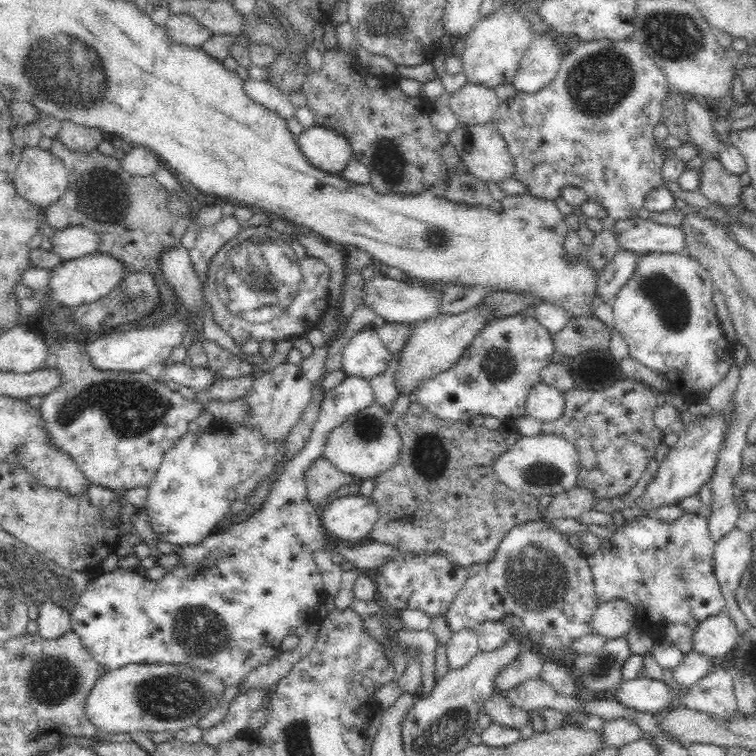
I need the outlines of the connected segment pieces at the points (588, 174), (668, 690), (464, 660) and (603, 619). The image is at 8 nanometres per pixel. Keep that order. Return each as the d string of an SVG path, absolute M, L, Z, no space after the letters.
M601 38L591 41L581 41L576 48L570 49L570 54L566 54L556 75L544 88L535 93L525 93L515 89L514 94L503 101L500 101L496 114L492 118L492 123L500 131L502 138L506 141L507 149L514 157L516 163L516 172L514 178L522 181L526 185L527 192L540 198L554 201L559 194L559 190L565 186L576 186L582 189L588 196L589 201L598 202L602 209L606 211L609 222L630 219L636 217L638 211L644 207L648 192L664 186L662 176L662 165L664 164L665 149L660 146L659 141L654 136L654 130L657 123L661 122L661 102L665 94L672 90L664 76L664 73L656 67L656 64L644 53L642 46L638 41L631 38L607 39Z
M643 676L623 681L615 694L616 700L624 706L652 713L668 708L676 698L676 690L664 680L651 680Z
M475 629L453 633L445 643L449 670L458 670L466 666L471 658L480 654Z
M613 598L602 601L592 618L594 632L606 636L608 640L628 634L635 624L636 611L628 599Z

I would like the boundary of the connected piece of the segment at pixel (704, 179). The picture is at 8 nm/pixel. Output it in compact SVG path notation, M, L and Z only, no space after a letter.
M704 157L699 170L697 190L712 203L723 207L740 207L743 186L738 175L726 170L718 159Z

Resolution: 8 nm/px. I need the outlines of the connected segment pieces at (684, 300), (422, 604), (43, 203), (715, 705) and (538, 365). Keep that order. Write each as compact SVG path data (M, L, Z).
M652 252L640 256L638 268L632 272L632 278L618 291L614 300L614 325L628 343L630 356L644 366L658 370L673 390L689 401L706 399L709 390L722 380L728 370L728 366L718 364L734 350L733 344L727 340L720 327L717 306L712 296L716 291L713 284L710 273L689 254Z
M398 549L396 554L389 556L387 561L380 563L375 569L369 573L373 582L375 583L377 598L382 604L393 612L400 612L409 608L410 610L421 610L424 614L430 616L430 618L436 618L436 616L446 616L450 604L456 598L456 594L459 594L460 590L464 586L470 573L466 571L465 566L460 566L452 559L446 557L444 554L438 552L405 552Z
M27 147L15 172L14 186L22 199L44 210L63 197L69 180L64 161L49 150Z
M713 666L696 685L686 688L682 704L710 713L716 720L730 718L737 711L732 673Z
M520 312L515 315L490 319L474 335L472 342L468 343L453 370L442 372L436 380L422 382L413 399L418 400L429 412L443 420L468 422L474 416L482 414L484 417L500 418L503 424L506 424L512 418L526 415L525 404L528 391L535 384L541 382L542 369L551 363L554 351L551 333L536 318L528 317Z

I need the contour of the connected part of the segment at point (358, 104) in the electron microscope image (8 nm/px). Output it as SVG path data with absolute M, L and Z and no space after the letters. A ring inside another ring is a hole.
M338 50L338 51L327 51L323 55L322 69L319 72L308 74L306 82L302 86L302 91L306 94L306 99L308 99L308 108L313 112L314 122L316 125L320 125L326 128L334 129L340 134L343 134L350 145L352 145L352 156L356 158L370 169L370 185L376 187L376 190L380 191L382 194L389 192L402 193L404 194L418 194L426 190L432 192L433 187L436 184L444 182L447 180L448 169L446 164L443 162L441 155L441 144L448 142L447 134L436 130L436 127L432 124L430 118L430 112L432 112L432 106L428 100L420 100L420 98L412 98L412 96L406 95L400 87L396 85L393 77L390 76L376 76L369 72L368 68L359 62L358 56L350 53L348 50Z

